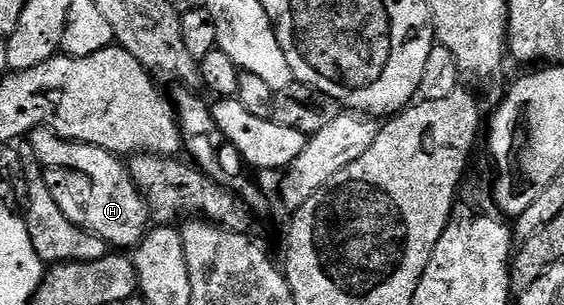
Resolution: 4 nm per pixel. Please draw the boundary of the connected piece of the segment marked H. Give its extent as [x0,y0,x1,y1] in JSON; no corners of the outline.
[27,128,150,250]

